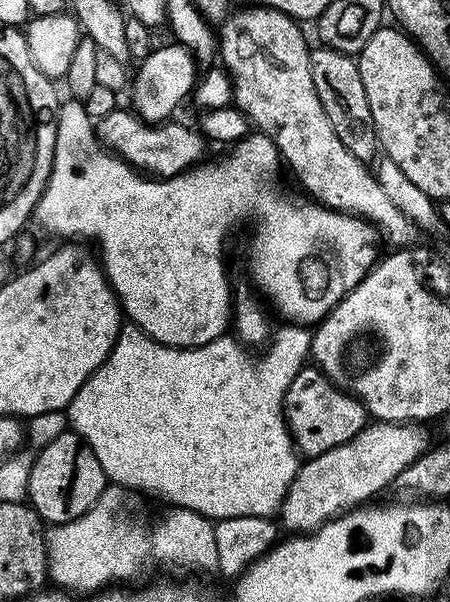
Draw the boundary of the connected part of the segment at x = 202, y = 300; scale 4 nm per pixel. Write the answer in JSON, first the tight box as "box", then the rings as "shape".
{"box":[34,100,381,349],"shape":[[[64,100],[60,104],[59,114],[57,114],[57,139],[55,140],[55,154],[51,164],[51,174],[47,180],[47,186],[43,188],[41,199],[38,205],[35,206],[34,220],[36,222],[39,220],[39,225],[45,232],[52,233],[55,237],[63,237],[59,239],[87,239],[83,237],[92,237],[99,244],[97,253],[101,258],[103,272],[107,274],[107,282],[115,290],[122,312],[126,316],[127,313],[131,316],[128,317],[130,324],[144,329],[154,341],[159,341],[162,345],[171,345],[175,349],[192,349],[198,345],[209,343],[213,339],[224,336],[232,324],[233,292],[231,293],[231,285],[227,282],[227,269],[223,266],[223,240],[226,239],[227,232],[234,225],[243,225],[248,221],[251,224],[252,231],[255,232],[255,241],[251,247],[251,275],[255,279],[256,285],[254,288],[266,298],[269,305],[269,300],[271,300],[272,306],[270,305],[270,308],[272,310],[275,308],[284,317],[282,319],[284,322],[304,327],[311,327],[322,321],[330,313],[332,307],[339,304],[342,297],[349,295],[349,291],[353,291],[353,287],[357,287],[357,283],[361,283],[361,279],[365,279],[367,272],[375,266],[375,262],[380,260],[381,257],[381,252],[379,253],[381,234],[376,226],[364,221],[362,217],[355,216],[353,213],[341,213],[338,209],[328,209],[327,206],[320,205],[314,199],[298,201],[279,182],[278,177],[275,175],[277,169],[281,167],[279,149],[264,133],[258,131],[248,132],[247,136],[242,137],[240,141],[234,142],[228,149],[231,150],[224,157],[219,157],[216,161],[204,160],[202,163],[188,169],[187,172],[177,174],[176,177],[142,181],[139,178],[142,176],[132,166],[101,144],[96,126],[85,111],[82,100]]]}

